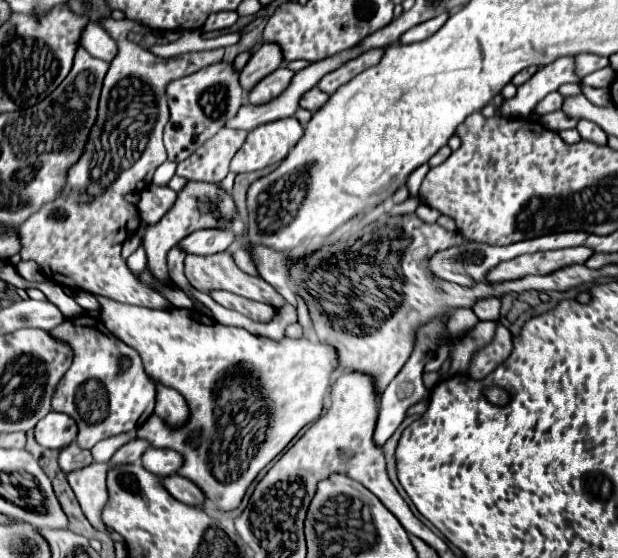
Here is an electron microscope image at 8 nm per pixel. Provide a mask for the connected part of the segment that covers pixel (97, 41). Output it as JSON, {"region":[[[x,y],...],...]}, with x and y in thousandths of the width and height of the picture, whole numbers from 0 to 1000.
{"region":[[[142,43],[129,72],[129,79],[139,82],[144,97],[172,111],[180,111],[189,97],[188,75],[168,57],[168,50],[155,43]]]}

